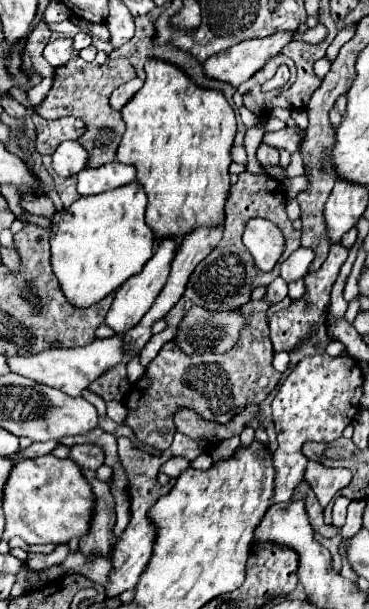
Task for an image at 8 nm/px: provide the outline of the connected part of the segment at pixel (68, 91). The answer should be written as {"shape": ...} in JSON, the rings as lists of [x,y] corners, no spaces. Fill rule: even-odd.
{"shape":[[[123,56],[113,58],[113,60],[109,58],[105,64],[85,62],[83,58],[69,60],[67,64],[55,68],[53,88],[49,90],[47,98],[35,108],[35,112],[47,120],[57,120],[63,116],[75,116],[75,118],[83,120],[87,126],[87,132],[77,142],[89,152],[87,166],[99,168],[101,164],[115,160],[115,150],[119,148],[119,142],[121,142],[121,136],[125,130],[121,112],[115,112],[109,106],[109,96],[117,86],[125,84],[133,76],[135,76],[135,68]],[[101,130],[103,130],[103,136],[101,136]]]}

